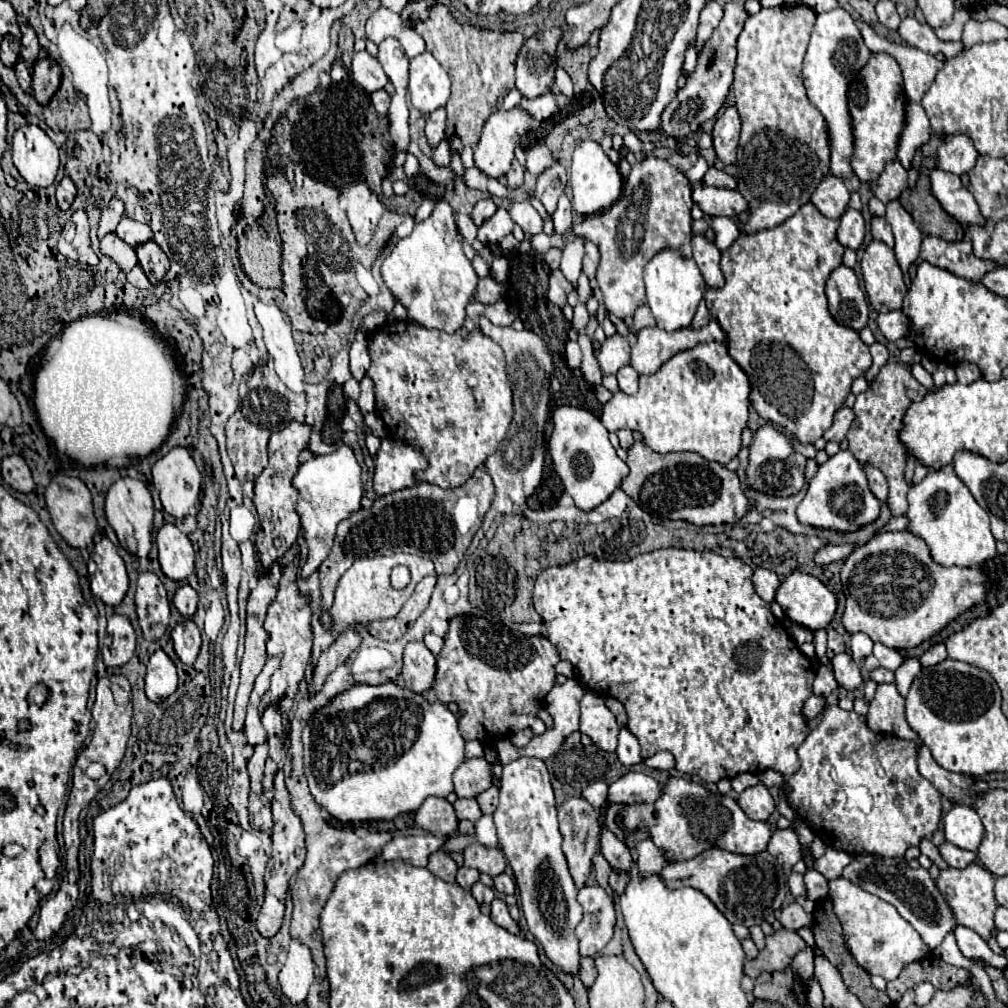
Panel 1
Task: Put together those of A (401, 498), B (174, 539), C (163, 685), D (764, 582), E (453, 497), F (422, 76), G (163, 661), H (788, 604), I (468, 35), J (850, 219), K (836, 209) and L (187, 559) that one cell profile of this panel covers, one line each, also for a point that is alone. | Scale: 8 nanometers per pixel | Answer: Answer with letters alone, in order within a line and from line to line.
A E
B L
C G
D
F
H
I
J
K

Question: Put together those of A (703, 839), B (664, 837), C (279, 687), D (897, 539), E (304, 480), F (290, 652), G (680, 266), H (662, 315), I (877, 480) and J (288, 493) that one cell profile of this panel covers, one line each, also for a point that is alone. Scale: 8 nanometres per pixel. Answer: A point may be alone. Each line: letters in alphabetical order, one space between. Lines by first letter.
A B
C F
D
E
G H
I
J

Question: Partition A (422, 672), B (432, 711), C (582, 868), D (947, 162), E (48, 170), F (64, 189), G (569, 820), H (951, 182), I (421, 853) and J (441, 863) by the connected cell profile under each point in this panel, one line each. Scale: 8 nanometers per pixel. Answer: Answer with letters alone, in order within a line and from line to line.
A
B
C G
D
E
F
H
I
J

